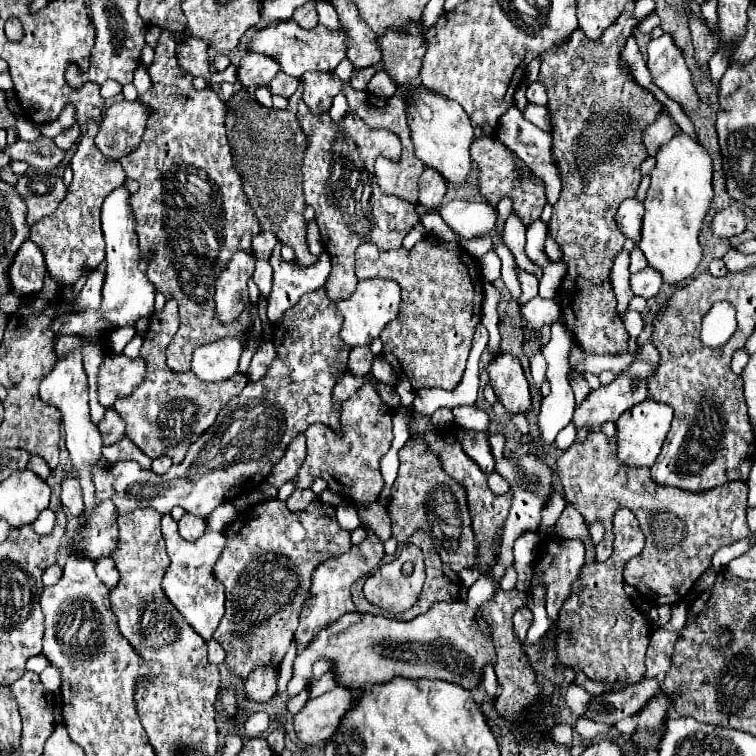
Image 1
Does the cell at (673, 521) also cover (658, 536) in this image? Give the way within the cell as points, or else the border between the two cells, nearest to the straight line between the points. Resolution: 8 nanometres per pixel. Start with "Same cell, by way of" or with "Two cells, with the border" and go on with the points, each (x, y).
Same cell, by way of (661, 525)

